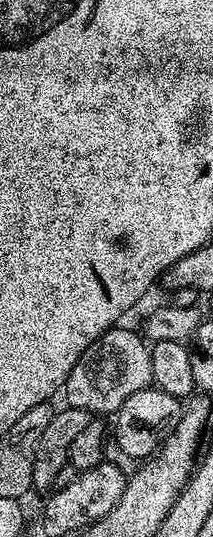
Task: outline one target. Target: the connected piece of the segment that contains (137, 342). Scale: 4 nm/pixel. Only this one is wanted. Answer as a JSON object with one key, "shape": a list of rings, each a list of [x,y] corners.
{"shape":[[[123,326],[110,327],[97,342],[89,345],[89,349],[85,349],[85,353],[81,353],[77,365],[73,365],[69,377],[65,377],[61,388],[61,396],[63,395],[64,399],[62,402],[66,406],[73,409],[85,409],[95,417],[103,417],[99,415],[107,414],[110,416],[118,411],[121,405],[125,405],[125,401],[129,397],[133,397],[133,393],[141,393],[141,389],[152,386],[153,369],[151,368],[151,348],[148,340],[144,339],[138,330],[130,331],[129,328]]]}

